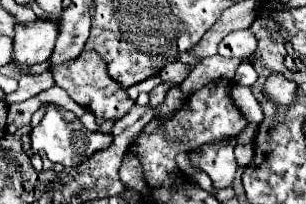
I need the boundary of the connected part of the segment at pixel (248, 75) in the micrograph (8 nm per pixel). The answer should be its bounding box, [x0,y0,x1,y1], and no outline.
[233,61,257,87]

